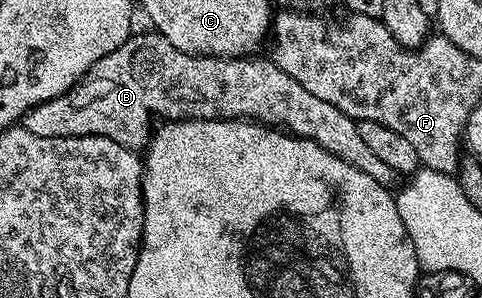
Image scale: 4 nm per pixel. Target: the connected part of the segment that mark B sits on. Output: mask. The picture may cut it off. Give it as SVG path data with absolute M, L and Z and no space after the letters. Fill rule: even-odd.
M132 34L121 49L101 57L61 97L53 97L27 112L21 126L29 133L37 133L37 137L100 135L139 153L151 141L151 114L160 115L163 121L244 118L311 139L378 183L391 185L397 179L397 173L361 141L356 120L341 113L337 105L309 93L301 81L293 81L270 58L190 55L177 45L169 45L163 35L150 34Z

